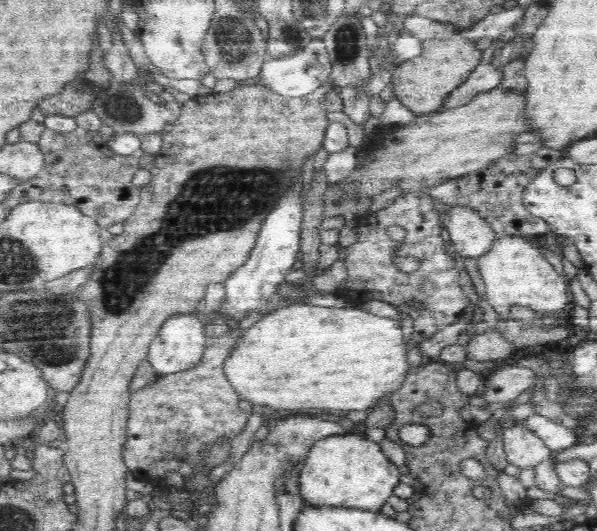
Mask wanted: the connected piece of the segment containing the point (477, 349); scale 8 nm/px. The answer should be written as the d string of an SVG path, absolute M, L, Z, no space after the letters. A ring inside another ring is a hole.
M489 329L482 334L475 335L464 347L466 358L478 362L498 361L510 359L510 354L516 347L502 333Z

